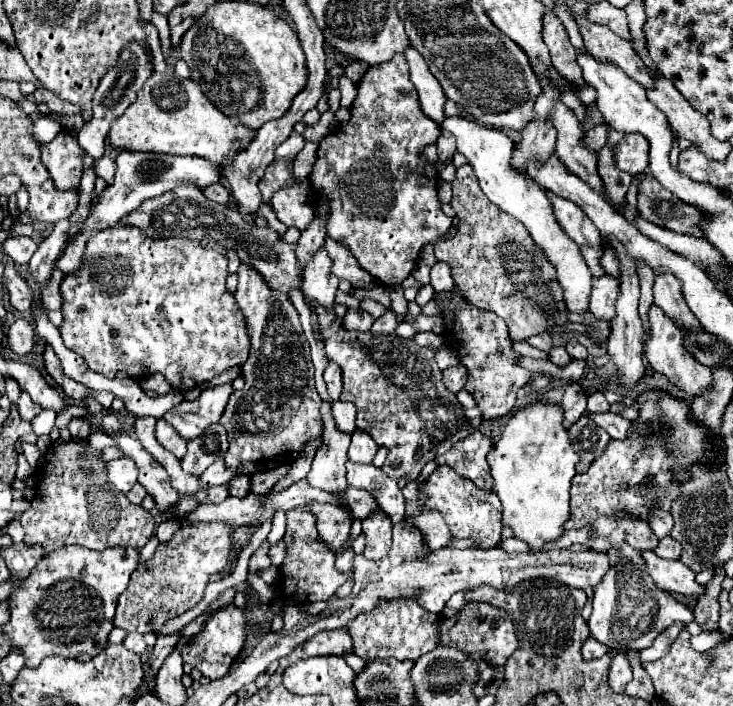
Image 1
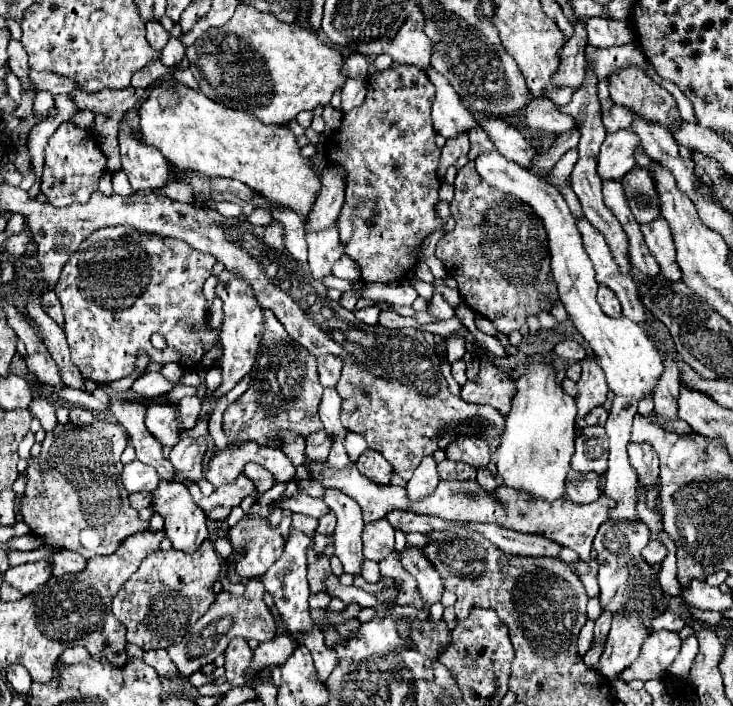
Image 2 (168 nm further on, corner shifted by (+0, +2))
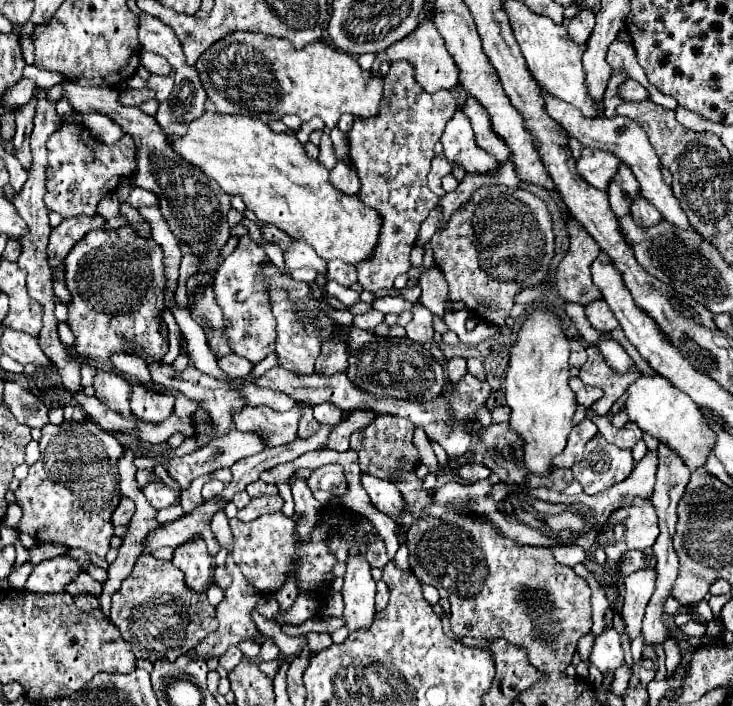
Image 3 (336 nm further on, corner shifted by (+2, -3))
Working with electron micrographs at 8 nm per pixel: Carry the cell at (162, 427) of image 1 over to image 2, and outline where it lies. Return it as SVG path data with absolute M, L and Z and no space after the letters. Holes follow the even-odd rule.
M148 402L146 426L162 446L174 446L180 440L176 408L172 408L170 404Z

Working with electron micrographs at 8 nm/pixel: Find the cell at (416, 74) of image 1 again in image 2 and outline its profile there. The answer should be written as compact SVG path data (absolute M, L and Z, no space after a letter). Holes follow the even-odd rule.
M432 68L426 74L436 86L436 100L432 104L432 120L436 132L446 138L456 138L474 130L478 126L476 116L462 104L450 82L446 82L446 78Z

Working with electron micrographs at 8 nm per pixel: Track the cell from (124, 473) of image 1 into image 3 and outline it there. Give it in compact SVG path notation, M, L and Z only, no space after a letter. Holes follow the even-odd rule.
M150 481L148 485L142 487L142 493L146 495L148 503L154 507L154 509L162 509L162 507L168 507L168 505L174 505L178 501L176 493L170 491L164 483L160 481Z

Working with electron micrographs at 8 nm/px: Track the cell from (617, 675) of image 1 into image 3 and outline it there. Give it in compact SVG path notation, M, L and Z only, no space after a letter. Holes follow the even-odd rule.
M636 571L624 577L624 599L620 607L620 619L624 623L624 633L634 641L642 631L642 619L648 599L654 591L654 571Z

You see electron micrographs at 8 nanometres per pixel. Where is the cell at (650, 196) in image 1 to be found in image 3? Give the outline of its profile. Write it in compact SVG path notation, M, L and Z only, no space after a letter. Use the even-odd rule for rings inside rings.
M624 163L620 165L618 175L610 181L610 187L606 193L608 193L610 207L616 213L616 217L630 215L630 207L632 207L634 199L640 195L640 187L628 165L624 165Z

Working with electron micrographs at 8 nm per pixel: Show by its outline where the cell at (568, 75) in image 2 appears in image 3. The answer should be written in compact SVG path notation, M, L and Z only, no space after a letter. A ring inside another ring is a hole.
M582 9L578 15L574 15L568 21L566 27L568 27L570 39L578 45L584 45L588 41L588 35L592 33L592 27L594 27L594 13L590 9Z

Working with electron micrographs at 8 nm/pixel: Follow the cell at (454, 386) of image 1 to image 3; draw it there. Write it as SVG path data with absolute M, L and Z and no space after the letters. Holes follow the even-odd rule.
M454 357L454 359L450 359L448 363L446 363L446 375L448 375L448 379L450 381L460 381L464 375L468 373L468 369L466 369L466 359L464 357Z

